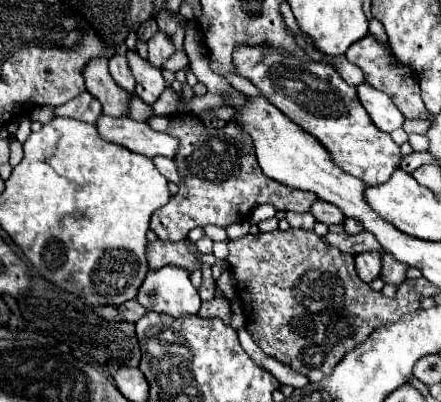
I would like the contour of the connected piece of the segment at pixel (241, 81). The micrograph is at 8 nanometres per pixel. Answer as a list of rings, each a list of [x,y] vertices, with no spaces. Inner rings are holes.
[[[224,75],[224,78],[239,91],[248,96],[262,96],[260,90],[254,86],[248,79],[236,75]]]

